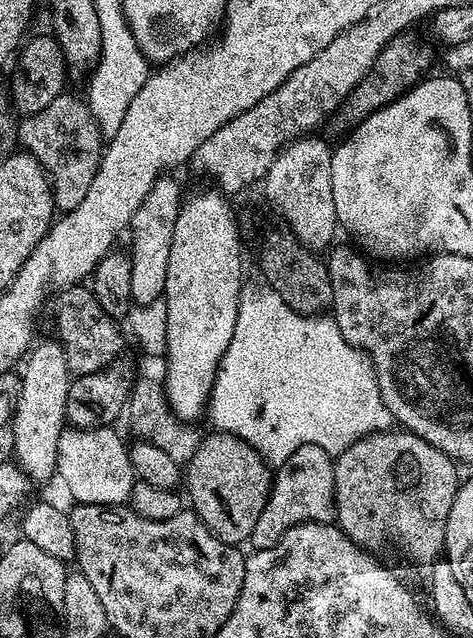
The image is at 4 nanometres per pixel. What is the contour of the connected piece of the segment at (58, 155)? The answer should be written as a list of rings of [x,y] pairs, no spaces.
[[[62,94],[44,110],[24,117],[17,125],[20,147],[45,167],[49,185],[53,188],[53,203],[62,213],[75,210],[91,187],[103,151],[103,137],[95,114],[88,103],[77,96]]]

